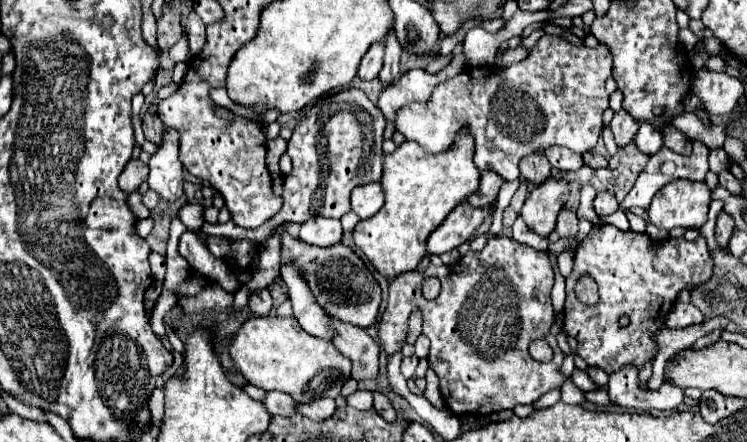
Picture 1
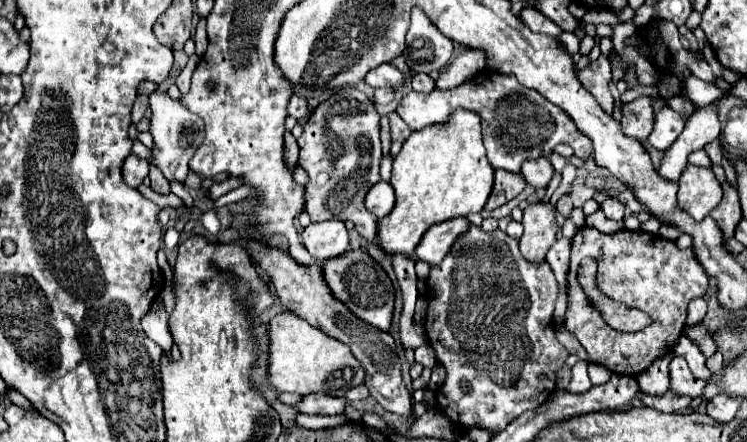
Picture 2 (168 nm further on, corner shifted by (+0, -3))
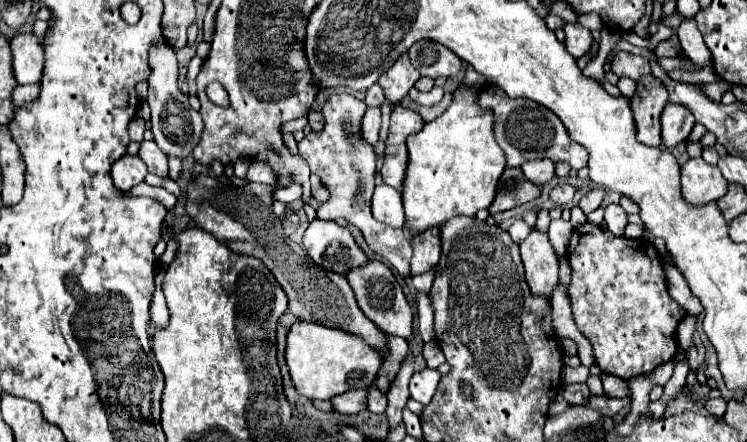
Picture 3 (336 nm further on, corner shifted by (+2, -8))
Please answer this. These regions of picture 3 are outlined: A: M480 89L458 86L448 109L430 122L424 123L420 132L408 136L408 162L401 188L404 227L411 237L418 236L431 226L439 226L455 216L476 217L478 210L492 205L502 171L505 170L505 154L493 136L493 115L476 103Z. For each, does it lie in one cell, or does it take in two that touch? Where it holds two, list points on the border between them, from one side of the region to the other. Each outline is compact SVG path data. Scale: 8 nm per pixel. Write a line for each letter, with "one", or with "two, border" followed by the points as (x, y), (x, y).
A: one

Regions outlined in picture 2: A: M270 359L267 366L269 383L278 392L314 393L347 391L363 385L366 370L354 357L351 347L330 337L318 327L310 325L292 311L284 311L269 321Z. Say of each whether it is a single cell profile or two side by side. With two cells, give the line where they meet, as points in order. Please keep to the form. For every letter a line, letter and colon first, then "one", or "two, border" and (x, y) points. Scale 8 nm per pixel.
A: one

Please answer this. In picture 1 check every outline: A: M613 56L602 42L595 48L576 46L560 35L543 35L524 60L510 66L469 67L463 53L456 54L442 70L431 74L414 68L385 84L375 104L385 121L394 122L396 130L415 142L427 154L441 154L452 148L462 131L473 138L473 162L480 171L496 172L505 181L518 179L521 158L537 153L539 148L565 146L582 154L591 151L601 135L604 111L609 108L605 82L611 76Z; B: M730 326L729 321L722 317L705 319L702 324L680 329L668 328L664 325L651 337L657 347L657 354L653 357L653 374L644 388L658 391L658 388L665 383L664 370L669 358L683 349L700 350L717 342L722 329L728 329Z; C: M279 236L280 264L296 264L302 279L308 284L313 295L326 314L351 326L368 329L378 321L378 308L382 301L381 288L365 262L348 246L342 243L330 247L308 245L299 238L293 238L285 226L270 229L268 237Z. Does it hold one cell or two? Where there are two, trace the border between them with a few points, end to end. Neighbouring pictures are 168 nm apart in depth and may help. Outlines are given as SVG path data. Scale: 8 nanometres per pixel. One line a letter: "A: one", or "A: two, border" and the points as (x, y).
A: two, border (469, 67), (442, 81), (431, 92), (426, 101), (408, 103), (396, 114), (395, 122)
B: two, border (721, 329), (716, 327), (710, 330), (689, 347)
C: one

